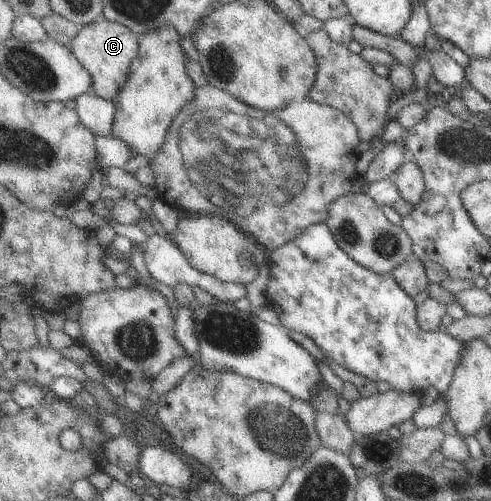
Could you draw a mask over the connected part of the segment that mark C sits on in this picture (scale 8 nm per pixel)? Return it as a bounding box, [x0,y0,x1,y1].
[72,17,139,101]

